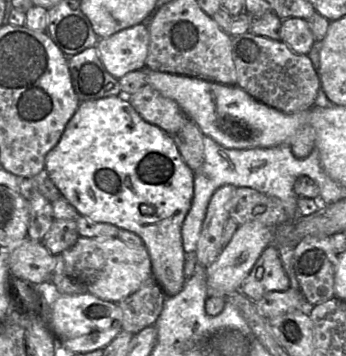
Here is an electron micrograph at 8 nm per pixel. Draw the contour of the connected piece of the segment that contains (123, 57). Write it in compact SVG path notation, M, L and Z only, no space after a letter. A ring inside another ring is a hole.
M140 23L99 39L97 49L106 69L115 78L146 68L149 53L149 26Z

